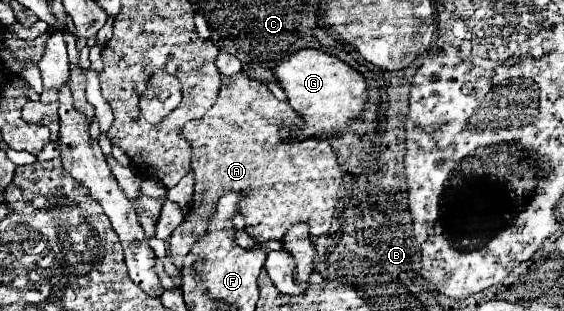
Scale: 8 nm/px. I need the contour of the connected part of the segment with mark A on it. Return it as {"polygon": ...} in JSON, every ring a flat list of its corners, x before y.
{"polygon":[[243,73,237,74,234,78,236,78,234,86,222,86,216,104,200,120,188,122,182,128,182,136,190,142,192,148,190,168,194,172,194,202,186,220,170,236,170,258,178,268,182,268,184,258,188,256,192,244,206,233,212,218,210,214,216,212,218,200,228,192,242,194,244,202,240,200,240,214,250,220,250,238,254,238,254,242,258,244,281,239,288,228,298,222,306,222,310,226,312,236,322,236,330,228,332,212,338,198,338,188,342,184,342,170,336,162,336,154,332,146,322,138,304,138,288,144,282,142,280,124,292,124,292,126,300,124,290,104,276,100,266,84,251,80]]}

